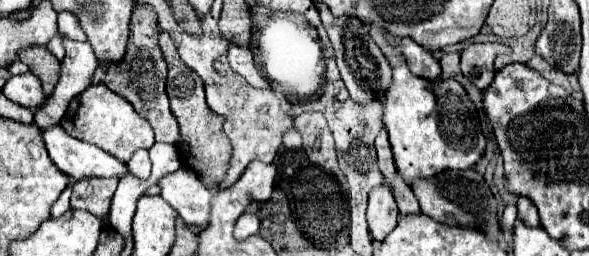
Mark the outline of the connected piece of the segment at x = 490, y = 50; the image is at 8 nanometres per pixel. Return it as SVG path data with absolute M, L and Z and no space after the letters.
M470 44L468 48L464 48L462 52L462 74L478 88L484 90L492 84L494 80L494 58L498 54L510 54L510 48L504 44Z

